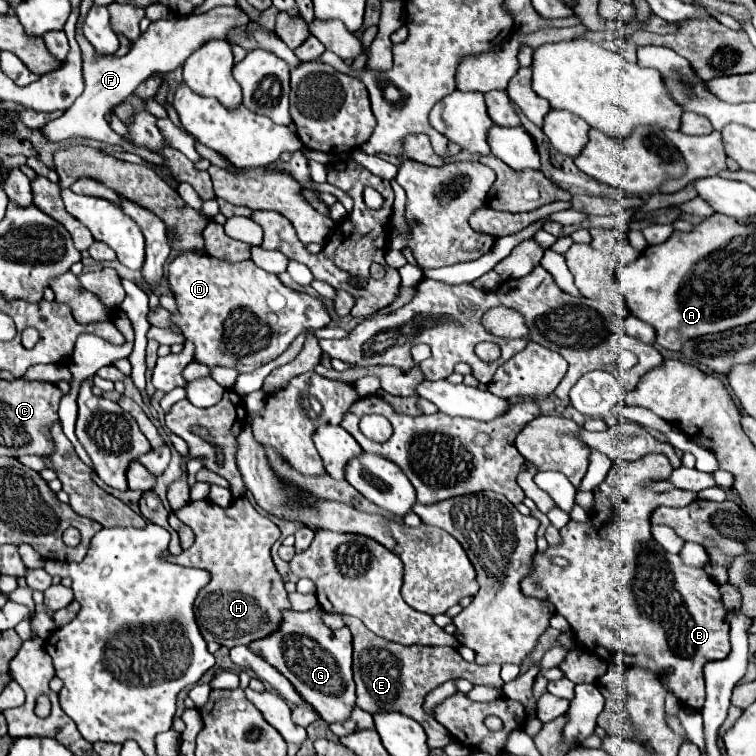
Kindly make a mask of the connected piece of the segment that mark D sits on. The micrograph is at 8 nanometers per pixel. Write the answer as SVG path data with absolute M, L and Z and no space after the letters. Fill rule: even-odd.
M203 252L179 254L169 264L169 284L179 308L173 322L183 330L185 338L195 344L195 360L209 368L223 366L233 368L239 374L255 372L283 354L303 328L325 328L331 320L321 300L283 286L275 274L261 270L253 260L229 264Z

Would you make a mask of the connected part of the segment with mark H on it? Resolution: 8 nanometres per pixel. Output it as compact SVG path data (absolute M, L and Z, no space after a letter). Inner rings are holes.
M245 496L235 498L229 508L221 508L211 500L195 500L175 514L181 522L191 526L195 542L179 556L169 554L169 560L211 572L209 586L203 588L195 600L195 618L203 638L233 648L275 632L281 622L281 610L291 608L291 604L269 554L273 542L281 536L273 520L261 514Z

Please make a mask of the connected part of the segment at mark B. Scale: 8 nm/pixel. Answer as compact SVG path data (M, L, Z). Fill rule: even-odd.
M647 454L633 462L617 460L605 482L593 490L597 510L591 514L591 520L587 524L569 520L569 524L561 530L561 542L535 556L535 570L523 578L521 590L525 596L549 600L557 612L567 618L575 642L583 646L583 650L593 652L603 662L623 662L629 668L643 668L651 670L659 678L663 676L669 692L683 706L701 710L705 702L703 664L729 656L729 622L719 584L713 582L703 568L685 566L677 554L665 552L651 538L649 516L657 506L687 506L697 498L697 494L689 490L667 490L655 494L655 490L647 486L647 482L667 480L671 472L673 466L663 454ZM553 556L563 556L569 564L565 568L555 566L551 564Z

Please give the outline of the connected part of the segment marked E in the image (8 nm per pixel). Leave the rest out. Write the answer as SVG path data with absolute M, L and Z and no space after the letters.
M341 616L341 618L353 634L353 674L357 684L357 706L361 710L371 712L371 716L383 710L383 712L399 712L417 720L427 734L429 748L445 748L449 742L453 742L453 738L439 722L435 722L435 718L423 712L423 700L427 692L435 690L437 686L441 686L451 678L465 678L471 684L483 684L491 688L503 688L505 684L499 676L501 666L497 664L479 666L475 662L465 662L455 648L445 648L445 646L395 644L375 636L371 630L365 628L365 624L359 618L353 616Z

